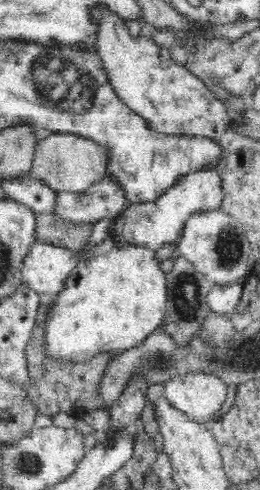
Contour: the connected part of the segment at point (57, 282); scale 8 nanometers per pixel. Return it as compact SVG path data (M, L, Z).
M35 241L23 261L24 285L36 294L58 294L78 265L82 252L68 252L47 242Z

